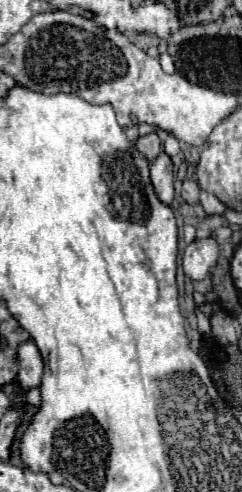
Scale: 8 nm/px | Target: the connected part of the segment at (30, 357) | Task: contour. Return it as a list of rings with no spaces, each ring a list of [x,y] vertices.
[[[32,340],[20,344],[18,348],[18,382],[20,386],[24,386],[26,390],[32,388],[32,386],[38,386],[40,384],[40,378],[42,378],[42,370],[44,370],[44,362],[42,362],[42,356],[36,348],[36,344]]]

